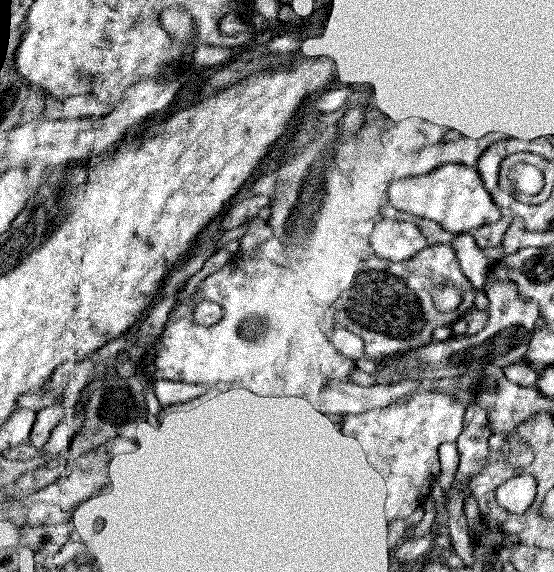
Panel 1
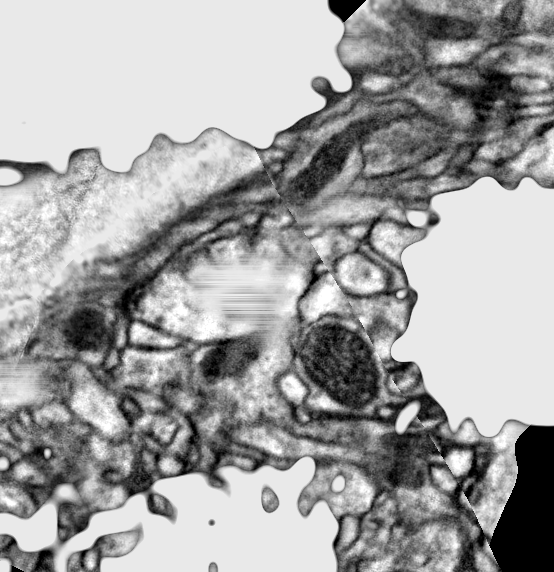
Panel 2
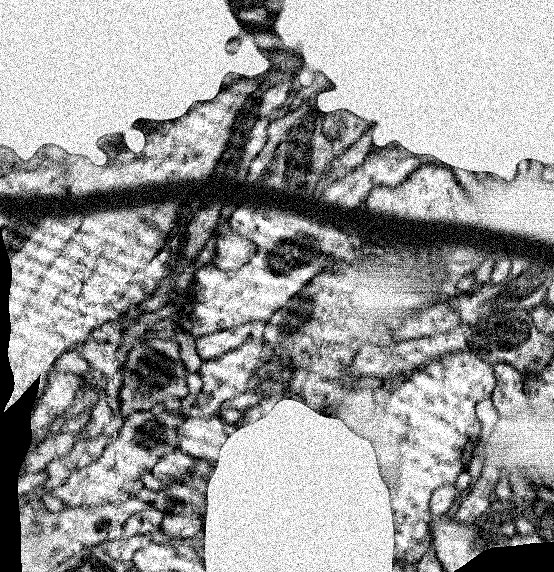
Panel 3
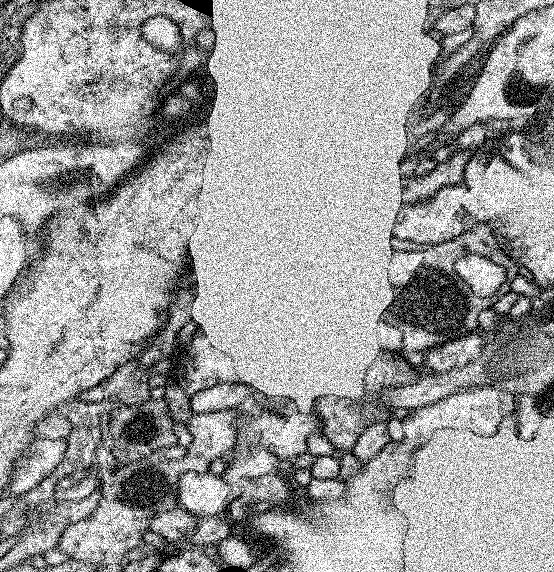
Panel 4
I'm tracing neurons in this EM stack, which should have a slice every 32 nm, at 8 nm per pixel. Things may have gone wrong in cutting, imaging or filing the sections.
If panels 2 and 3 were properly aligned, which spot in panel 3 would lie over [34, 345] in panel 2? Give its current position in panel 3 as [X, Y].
[122, 406]

